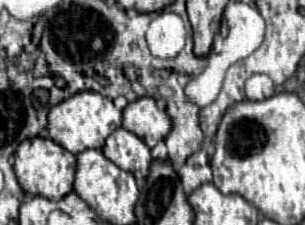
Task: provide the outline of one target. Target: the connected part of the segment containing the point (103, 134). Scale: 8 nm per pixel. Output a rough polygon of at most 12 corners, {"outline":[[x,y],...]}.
{"outline":[[95,91],[51,107],[49,137],[77,155],[101,149],[121,111]]}

